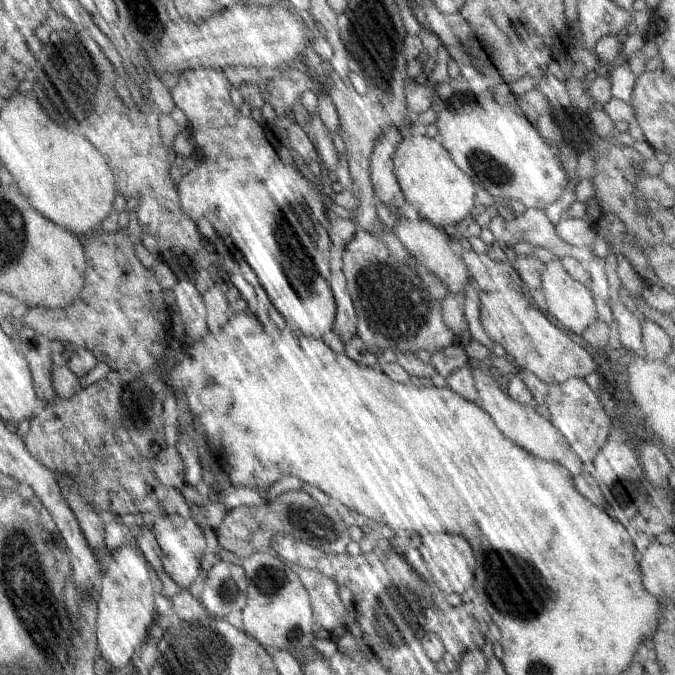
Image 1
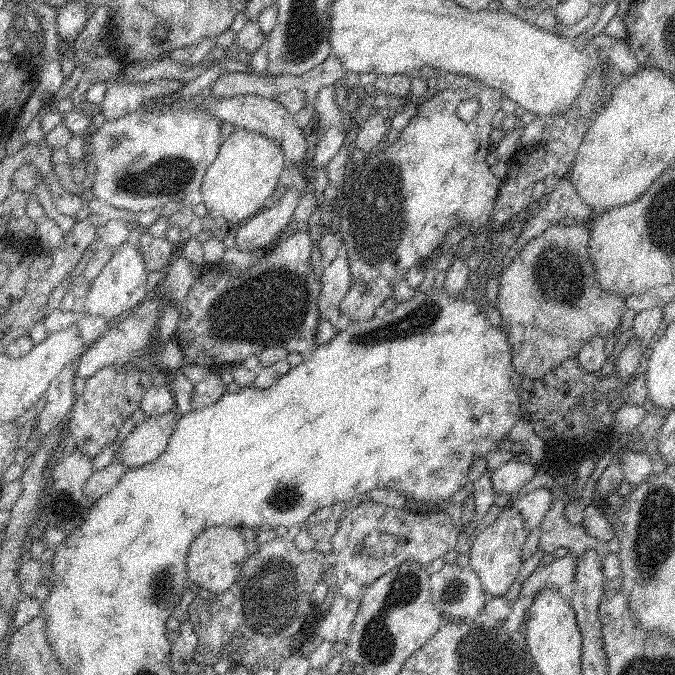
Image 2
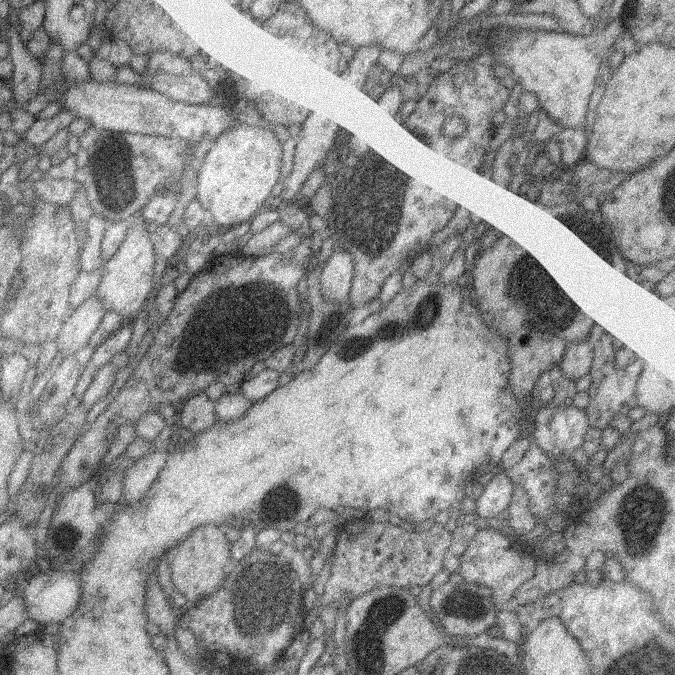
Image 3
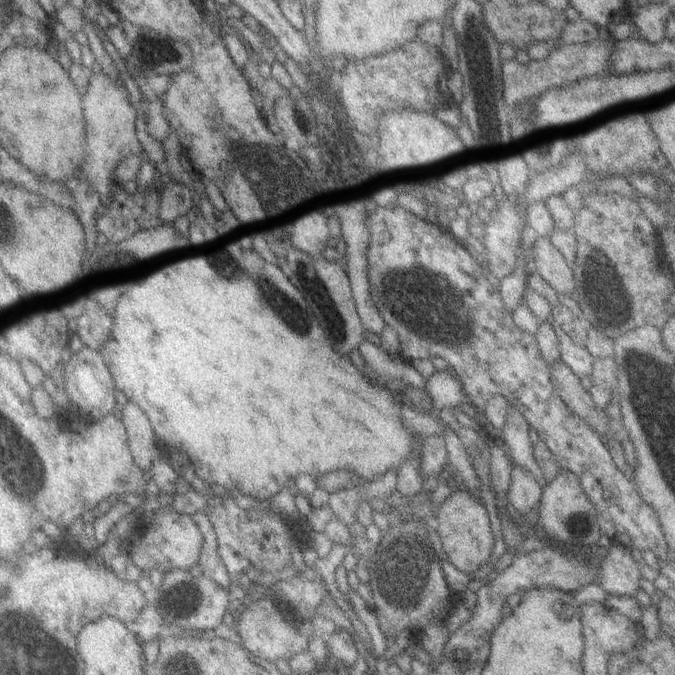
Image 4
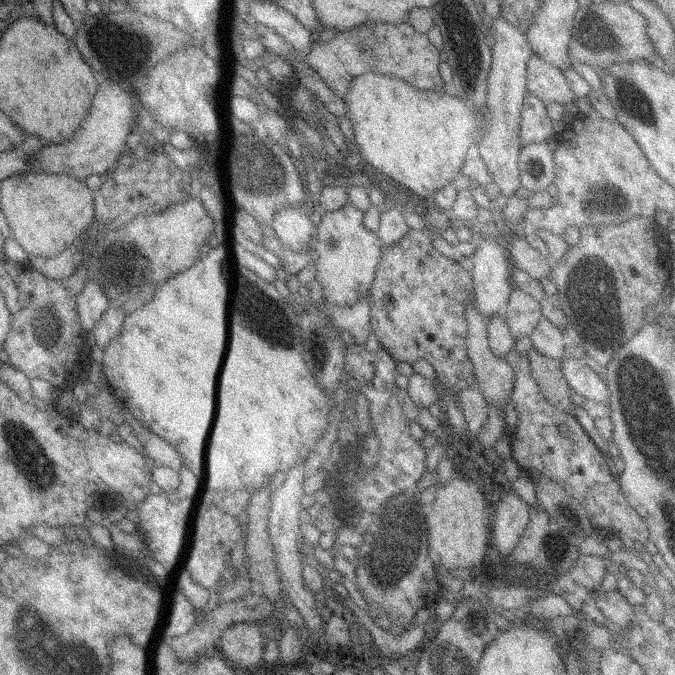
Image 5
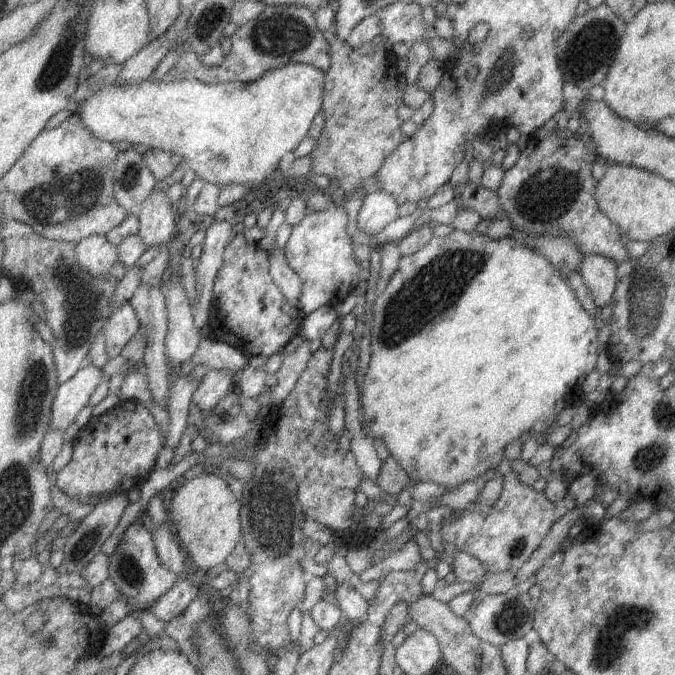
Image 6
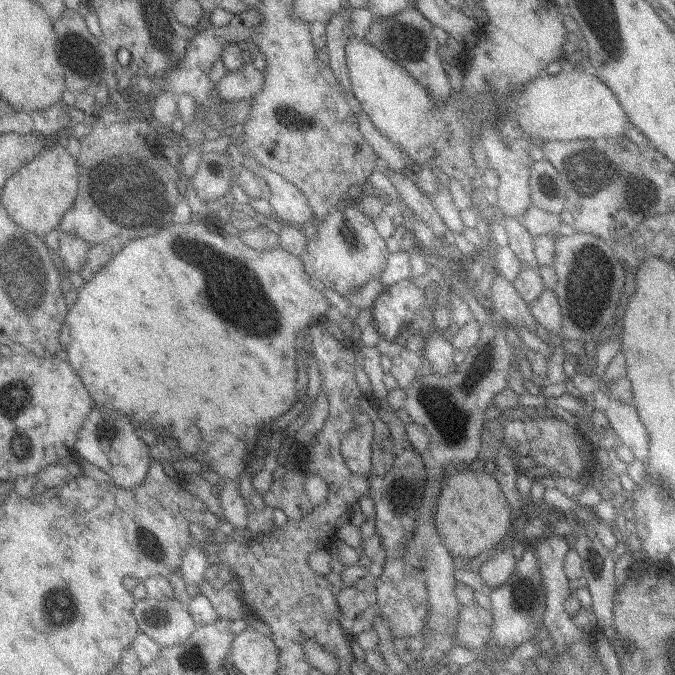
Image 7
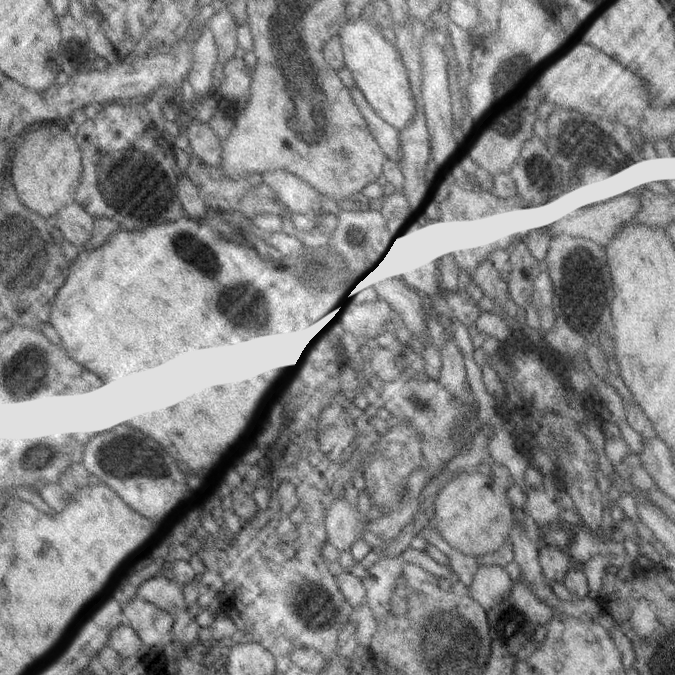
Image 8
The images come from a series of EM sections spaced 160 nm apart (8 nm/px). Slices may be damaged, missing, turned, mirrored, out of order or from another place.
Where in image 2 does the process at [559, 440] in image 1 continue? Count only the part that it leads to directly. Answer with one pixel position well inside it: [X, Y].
[149, 440]

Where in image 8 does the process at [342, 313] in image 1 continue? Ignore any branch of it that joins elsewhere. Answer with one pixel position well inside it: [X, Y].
[299, 197]

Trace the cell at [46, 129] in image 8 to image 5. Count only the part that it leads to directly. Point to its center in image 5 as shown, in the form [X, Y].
[48, 212]

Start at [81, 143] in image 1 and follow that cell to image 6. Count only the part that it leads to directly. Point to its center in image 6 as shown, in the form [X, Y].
[657, 67]

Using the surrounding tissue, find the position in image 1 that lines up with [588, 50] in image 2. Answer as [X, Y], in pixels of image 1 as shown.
[86, 50]

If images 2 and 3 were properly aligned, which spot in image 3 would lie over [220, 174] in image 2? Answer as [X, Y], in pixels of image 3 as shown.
[211, 185]

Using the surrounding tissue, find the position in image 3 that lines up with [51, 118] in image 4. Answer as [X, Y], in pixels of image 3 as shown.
[635, 94]

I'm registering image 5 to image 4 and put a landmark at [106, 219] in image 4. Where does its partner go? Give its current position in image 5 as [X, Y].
[118, 200]

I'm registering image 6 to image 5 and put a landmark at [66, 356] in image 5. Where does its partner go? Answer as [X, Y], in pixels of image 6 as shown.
[621, 355]

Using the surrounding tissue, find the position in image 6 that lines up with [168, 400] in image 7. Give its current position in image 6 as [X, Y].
[506, 400]

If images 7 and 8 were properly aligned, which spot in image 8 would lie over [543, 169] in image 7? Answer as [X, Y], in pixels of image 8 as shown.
[526, 149]

